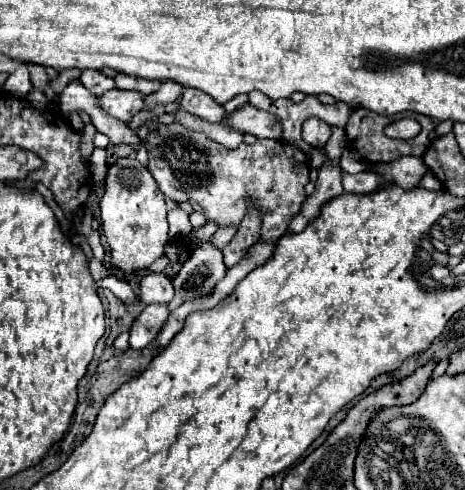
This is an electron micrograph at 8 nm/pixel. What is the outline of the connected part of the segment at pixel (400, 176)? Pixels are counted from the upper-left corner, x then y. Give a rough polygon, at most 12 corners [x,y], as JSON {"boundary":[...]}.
{"boundary":[[421,157],[375,163],[387,183],[413,189],[429,173]]}

